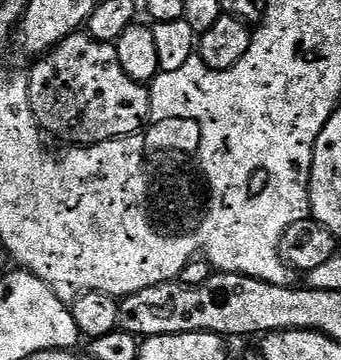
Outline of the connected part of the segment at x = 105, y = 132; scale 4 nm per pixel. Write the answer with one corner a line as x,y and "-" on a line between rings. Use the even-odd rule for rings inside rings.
75,32
57,42
51,50
37,59
26,78
26,91
32,108
32,116
47,135
70,142
75,147
92,146
96,142
107,142
113,138
126,138
137,134
150,120
149,85
132,80
120,65
117,45
101,42
90,33

